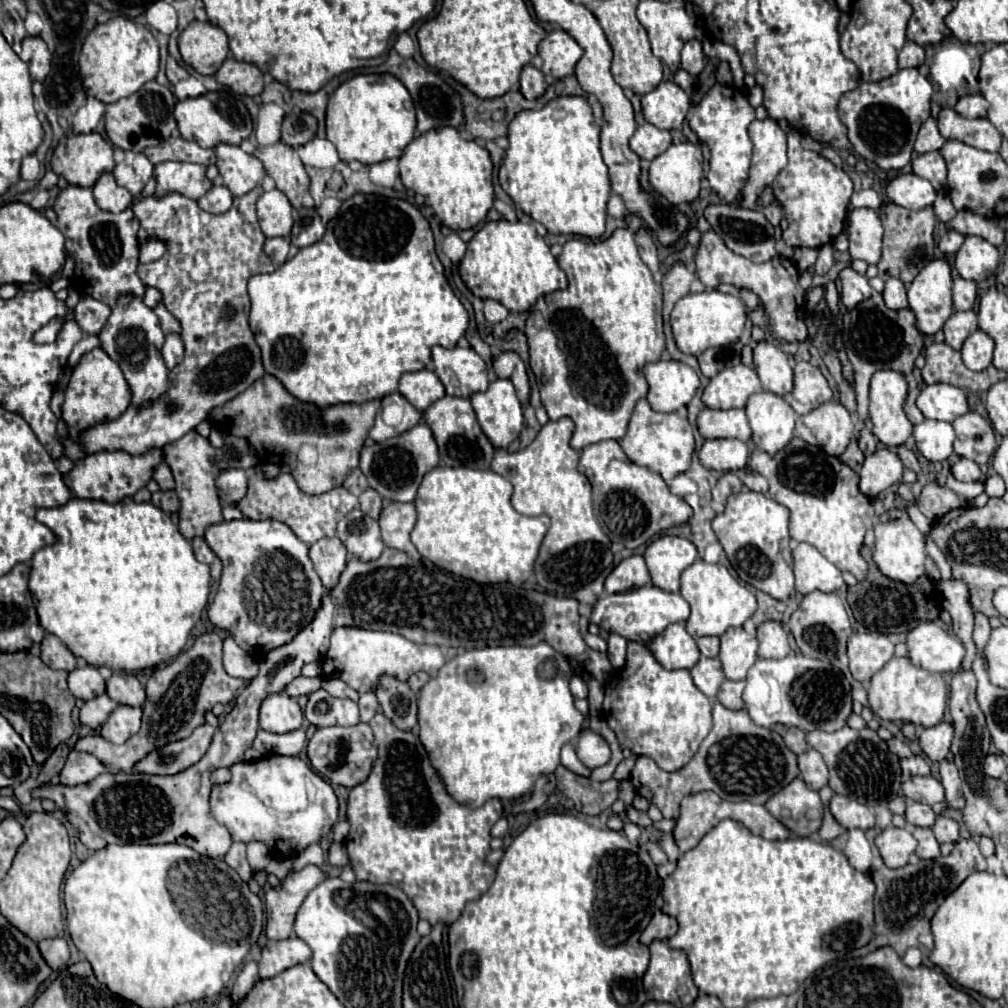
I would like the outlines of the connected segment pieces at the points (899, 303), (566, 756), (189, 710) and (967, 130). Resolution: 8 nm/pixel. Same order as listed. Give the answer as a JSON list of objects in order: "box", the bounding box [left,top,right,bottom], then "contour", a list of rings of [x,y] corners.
[{"box":[884,278,908,310],"contour":[[[890,278],[884,286],[884,302],[888,308],[892,310],[902,310],[908,308],[908,300],[906,300],[906,288],[902,284],[902,280],[898,278]]]},{"box":[562,742,590,776],"contour":[[[570,742],[562,746],[562,764],[564,764],[568,770],[580,774],[580,776],[590,776],[590,770],[578,760],[576,750],[574,750],[574,746],[572,746]]]},{"box":[76,632,244,772],"contour":[[[208,632],[196,638],[194,646],[184,650],[174,662],[168,666],[156,670],[148,682],[146,682],[146,700],[148,700],[148,712],[144,712],[142,728],[138,734],[134,734],[124,744],[116,746],[110,744],[102,736],[84,736],[78,738],[76,750],[94,754],[98,760],[102,760],[106,766],[114,770],[128,772],[138,760],[142,760],[148,752],[154,748],[160,748],[168,742],[188,738],[194,728],[204,724],[204,712],[210,710],[214,704],[222,702],[228,704],[234,700],[236,692],[244,686],[244,680],[232,678],[222,668],[222,638],[216,632]]]},{"box":[938,108,1002,152],"contour":[[[942,108],[938,114],[938,128],[946,140],[960,140],[968,146],[986,152],[998,152],[1002,144],[1002,134],[992,126],[988,118],[968,120],[954,112],[952,108]]]}]

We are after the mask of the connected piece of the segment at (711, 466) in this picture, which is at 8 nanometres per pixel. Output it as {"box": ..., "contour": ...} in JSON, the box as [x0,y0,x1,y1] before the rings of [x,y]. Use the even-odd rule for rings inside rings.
{"box":[698,440,748,472],"contour":[[[706,440],[698,458],[708,470],[736,472],[748,462],[748,448],[740,440]]]}

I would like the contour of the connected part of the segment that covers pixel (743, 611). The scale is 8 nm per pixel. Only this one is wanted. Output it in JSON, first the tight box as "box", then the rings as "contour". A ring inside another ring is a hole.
{"box":[680,558,756,636],"contour":[[[700,558],[682,572],[680,592],[692,610],[686,620],[686,630],[692,636],[722,636],[726,628],[742,626],[756,610],[754,594],[740,586],[724,564],[708,564]]]}

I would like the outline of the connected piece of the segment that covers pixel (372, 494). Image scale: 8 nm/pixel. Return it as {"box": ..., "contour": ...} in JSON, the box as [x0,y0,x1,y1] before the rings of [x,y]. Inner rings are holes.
{"box":[360,488,382,520],"contour":[[[368,488],[366,492],[362,492],[360,494],[360,508],[370,518],[378,520],[380,512],[382,512],[382,498],[380,498],[380,494],[376,490],[372,490],[372,488]]]}

